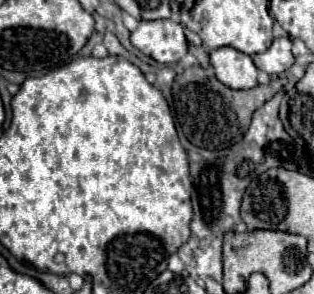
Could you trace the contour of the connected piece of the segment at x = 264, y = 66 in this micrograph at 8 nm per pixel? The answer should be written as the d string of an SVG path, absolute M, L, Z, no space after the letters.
M278 37L278 39L274 39L274 43L270 45L268 51L256 53L252 57L254 65L268 75L278 75L278 73L290 69L294 63L294 55L290 49L292 49L292 41L288 37Z

